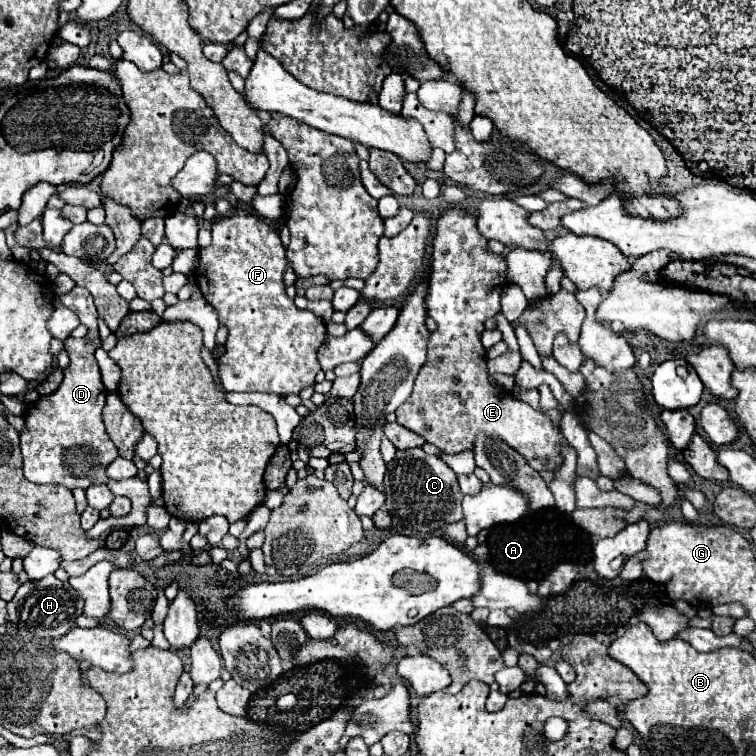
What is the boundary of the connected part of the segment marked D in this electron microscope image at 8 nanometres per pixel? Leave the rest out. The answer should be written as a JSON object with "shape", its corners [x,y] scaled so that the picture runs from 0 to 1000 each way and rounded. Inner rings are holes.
{"shape":[[[89,447],[86,463],[94,474],[94,481],[86,489],[81,511],[70,521],[54,524],[54,529],[46,537],[38,537],[33,545],[33,569],[28,571],[30,624],[33,632],[46,640],[67,638],[91,648],[112,648],[123,640],[142,638],[139,619],[157,601],[134,556],[142,516],[134,505],[134,495],[123,474],[126,458],[115,455],[112,447]]]}

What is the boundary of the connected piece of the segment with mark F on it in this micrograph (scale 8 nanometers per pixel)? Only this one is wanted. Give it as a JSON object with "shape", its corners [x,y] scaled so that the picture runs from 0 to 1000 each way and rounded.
{"shape":[[[311,280],[306,286],[282,294],[282,320],[263,331],[263,352],[258,370],[269,394],[290,413],[290,426],[303,434],[298,468],[290,474],[290,495],[300,519],[361,519],[369,524],[396,521],[401,513],[417,508],[417,495],[425,489],[419,479],[419,460],[430,450],[430,426],[409,410],[396,410],[377,389],[374,357],[380,354],[377,328],[366,304],[353,294],[327,280]]]}

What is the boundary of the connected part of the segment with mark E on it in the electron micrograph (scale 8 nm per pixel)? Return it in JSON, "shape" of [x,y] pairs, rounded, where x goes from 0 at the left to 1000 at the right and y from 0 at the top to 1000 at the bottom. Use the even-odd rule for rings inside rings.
{"shape":[[[594,272],[591,280],[578,294],[578,312],[573,317],[573,349],[570,349],[570,365],[567,365],[567,386],[565,386],[565,415],[573,418],[578,426],[578,437],[567,444],[567,466],[565,479],[557,484],[546,521],[538,526],[533,537],[525,540],[525,558],[544,571],[562,579],[562,585],[575,587],[583,598],[602,601],[618,593],[626,593],[626,585],[634,574],[642,574],[644,579],[657,579],[668,587],[673,587],[687,601],[697,601],[697,614],[708,622],[731,622],[742,608],[742,585],[747,585],[739,566],[729,561],[724,550],[705,542],[700,534],[679,526],[673,519],[649,511],[644,505],[644,489],[642,489],[642,460],[636,455],[636,439],[642,437],[639,429],[652,421],[655,413],[660,413],[663,402],[663,386],[671,378],[665,370],[668,347],[665,339],[644,336],[642,333],[644,317],[631,307],[628,286],[612,280],[604,272]]]}

